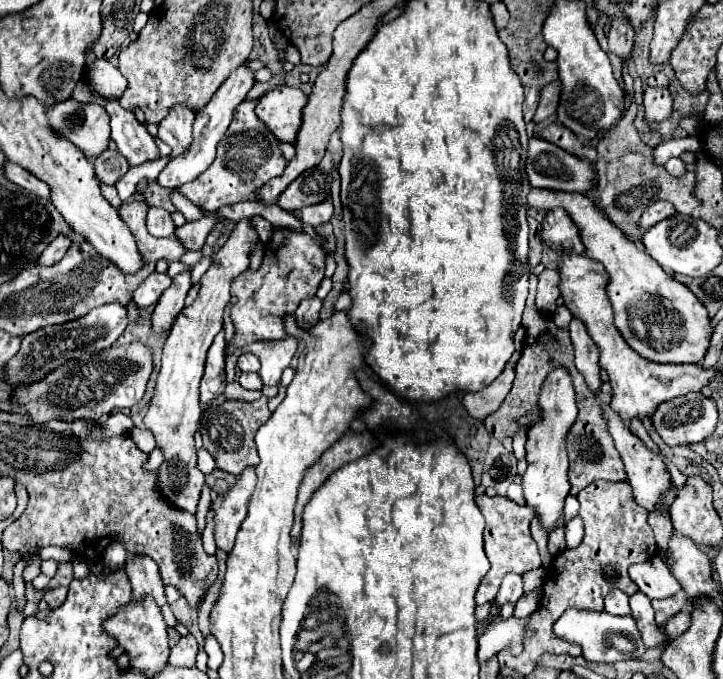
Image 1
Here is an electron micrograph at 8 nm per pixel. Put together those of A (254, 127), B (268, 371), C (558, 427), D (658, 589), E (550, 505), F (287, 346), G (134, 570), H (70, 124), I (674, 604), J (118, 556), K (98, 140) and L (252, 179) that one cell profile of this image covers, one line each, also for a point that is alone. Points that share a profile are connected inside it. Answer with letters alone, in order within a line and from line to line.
A L
B F
C E
D
G
H K
I
J

